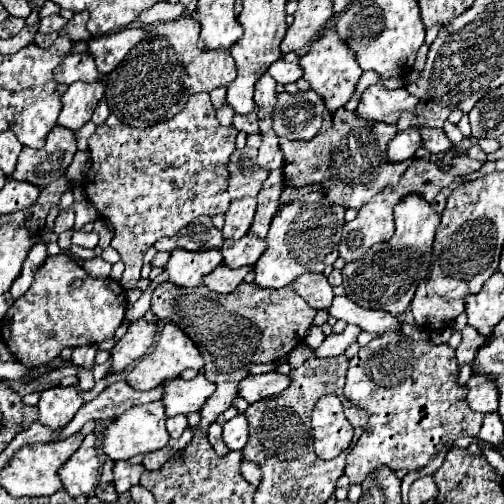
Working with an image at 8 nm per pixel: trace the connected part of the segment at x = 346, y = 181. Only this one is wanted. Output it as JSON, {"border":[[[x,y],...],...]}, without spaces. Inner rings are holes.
{"border":[[[338,108],[336,112],[324,110],[322,128],[310,142],[280,140],[280,150],[284,152],[284,184],[318,184],[332,204],[358,210],[386,186],[396,186],[404,170],[412,164],[412,158],[396,164],[388,162],[388,142],[396,134],[396,126],[362,120],[356,112],[350,112],[346,108]]]}

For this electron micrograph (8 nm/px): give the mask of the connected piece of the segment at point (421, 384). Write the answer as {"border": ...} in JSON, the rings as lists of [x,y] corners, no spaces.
{"border":[[[398,332],[396,336],[378,336],[368,346],[360,348],[360,352],[350,360],[344,396],[352,404],[366,408],[370,418],[366,432],[346,456],[344,474],[348,476],[350,484],[362,484],[368,472],[380,464],[388,464],[392,470],[424,468],[446,444],[452,444],[462,436],[476,436],[480,432],[482,414],[476,414],[468,408],[466,394],[468,388],[458,384],[458,362],[454,350],[446,344],[436,346],[432,342],[416,342]]]}

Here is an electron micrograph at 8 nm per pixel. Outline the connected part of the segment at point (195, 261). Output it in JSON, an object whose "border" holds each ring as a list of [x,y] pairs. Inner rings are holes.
{"border":[[[212,248],[212,250],[200,250],[200,252],[188,252],[188,250],[174,250],[172,256],[170,256],[170,262],[166,264],[166,270],[164,274],[160,274],[160,278],[156,278],[156,282],[152,284],[158,284],[158,282],[164,282],[164,280],[170,280],[174,282],[176,286],[200,286],[202,284],[202,276],[212,272],[216,266],[222,264],[222,254],[218,248]]]}

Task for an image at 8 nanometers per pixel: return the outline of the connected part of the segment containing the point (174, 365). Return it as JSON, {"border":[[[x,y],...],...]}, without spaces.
{"border":[[[168,322],[162,332],[158,334],[158,344],[154,346],[154,350],[150,354],[146,354],[144,358],[140,358],[136,362],[136,366],[128,372],[128,384],[136,390],[150,390],[150,388],[156,388],[160,382],[164,380],[170,380],[170,378],[178,378],[182,370],[186,368],[192,368],[192,370],[200,370],[204,366],[204,360],[200,356],[200,350],[196,348],[196,344],[184,336],[184,332]]]}

